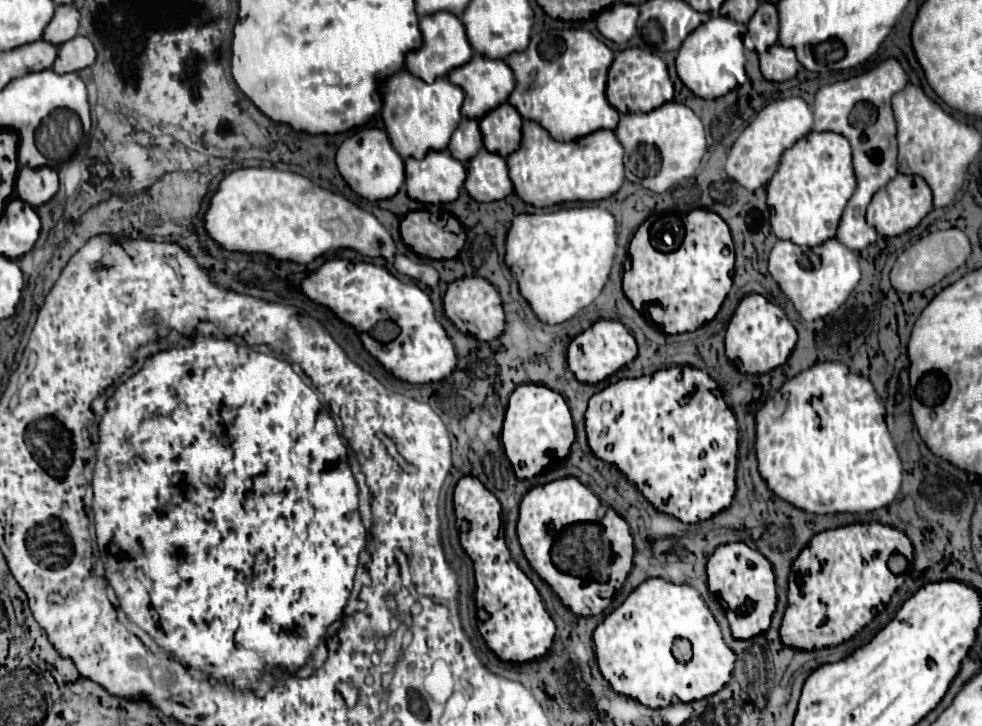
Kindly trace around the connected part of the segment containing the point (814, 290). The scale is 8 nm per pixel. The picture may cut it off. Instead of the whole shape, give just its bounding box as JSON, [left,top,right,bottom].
[769,237,861,321]

